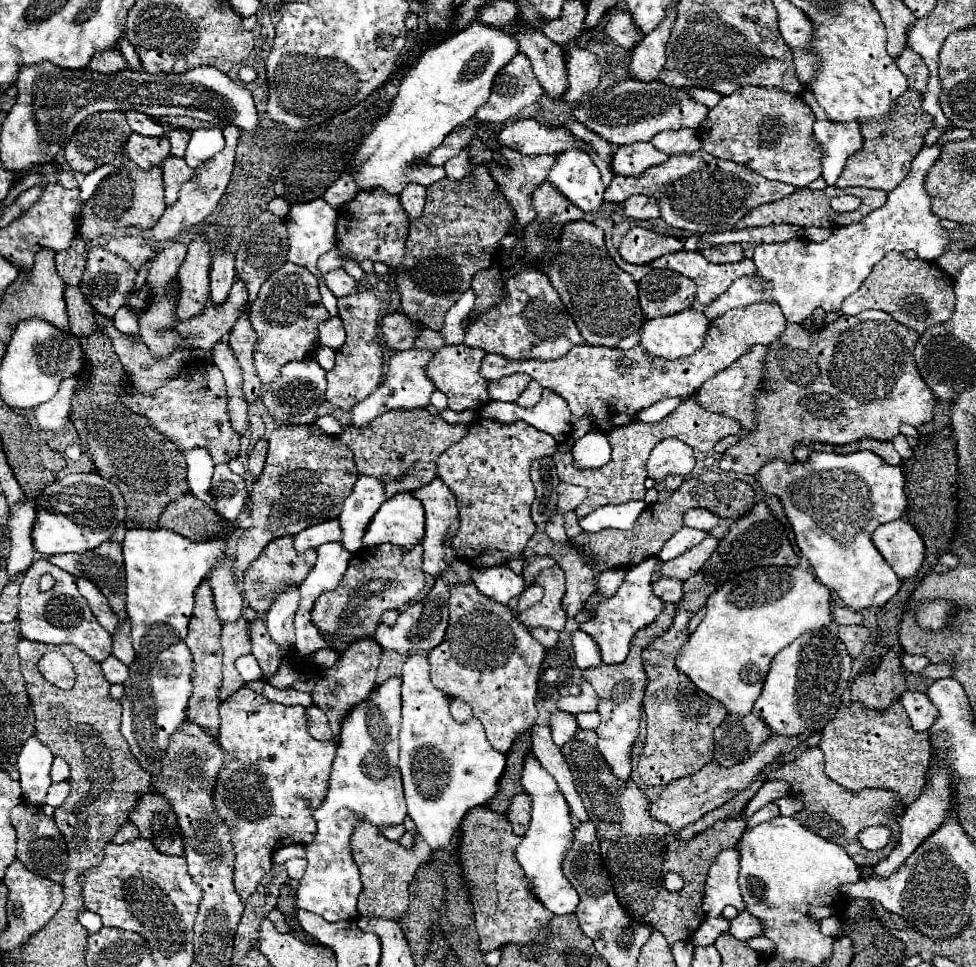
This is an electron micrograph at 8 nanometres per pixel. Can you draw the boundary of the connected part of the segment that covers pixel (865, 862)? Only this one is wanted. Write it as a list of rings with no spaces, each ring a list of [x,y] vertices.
[[[811,748],[805,750],[795,762],[785,764],[777,770],[769,770],[767,778],[769,780],[785,780],[791,786],[791,796],[803,802],[803,810],[797,812],[793,818],[807,830],[815,832],[817,836],[845,848],[845,852],[859,864],[859,866],[875,866],[879,860],[883,860],[889,852],[891,846],[887,844],[887,848],[883,850],[867,850],[861,846],[861,842],[857,840],[857,834],[869,826],[887,826],[891,830],[891,840],[889,842],[897,842],[899,838],[899,818],[903,816],[903,806],[897,806],[893,796],[895,792],[887,792],[887,790],[847,790],[843,786],[839,786],[837,782],[833,782],[825,772],[825,758],[821,748]]]

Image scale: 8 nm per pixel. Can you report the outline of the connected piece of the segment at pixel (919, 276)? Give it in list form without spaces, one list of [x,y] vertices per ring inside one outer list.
[[[891,252],[877,266],[873,266],[873,272],[861,284],[861,288],[841,304],[841,312],[857,316],[869,308],[883,310],[889,312],[897,322],[921,334],[927,328],[949,320],[953,314],[953,306],[953,278],[947,272],[943,272],[935,262],[907,260],[899,252]]]

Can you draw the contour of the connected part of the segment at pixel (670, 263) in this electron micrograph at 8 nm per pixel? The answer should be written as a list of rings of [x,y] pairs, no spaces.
[[[673,252],[651,262],[653,268],[669,268],[685,274],[697,284],[697,300],[709,306],[717,300],[735,280],[755,278],[757,270],[753,260],[743,260],[735,264],[713,264],[701,252]]]

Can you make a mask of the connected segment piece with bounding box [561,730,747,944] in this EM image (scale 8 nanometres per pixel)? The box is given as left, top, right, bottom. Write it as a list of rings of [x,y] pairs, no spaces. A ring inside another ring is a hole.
[[[579,730],[575,738],[561,748],[561,752],[571,766],[575,788],[585,804],[585,810],[591,814],[591,822],[597,828],[601,856],[609,870],[619,902],[625,906],[629,916],[651,922],[669,944],[675,940],[689,940],[705,918],[701,902],[705,894],[707,872],[717,860],[719,852],[737,846],[747,822],[743,818],[721,820],[691,840],[679,840],[679,834],[669,824],[663,824],[649,814],[651,802],[645,792],[631,778],[621,782],[611,772],[611,766],[597,748],[595,732]],[[667,872],[683,876],[685,886],[679,892],[669,892],[665,888],[663,876]]]

